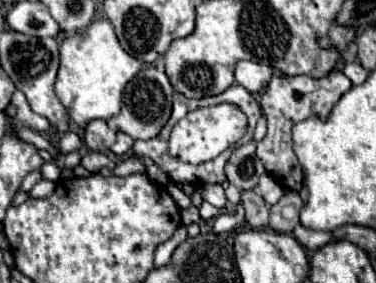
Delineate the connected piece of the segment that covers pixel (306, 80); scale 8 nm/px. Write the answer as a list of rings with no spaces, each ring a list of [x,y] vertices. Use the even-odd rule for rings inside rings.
[[[333,70],[325,78],[309,78],[309,76],[273,76],[269,86],[265,88],[261,96],[261,108],[267,116],[267,136],[257,144],[257,156],[263,162],[267,174],[271,174],[283,188],[287,190],[299,190],[301,188],[301,166],[293,152],[293,140],[291,140],[291,128],[295,122],[301,122],[309,116],[327,116],[335,102],[351,88],[351,80],[339,72]]]

